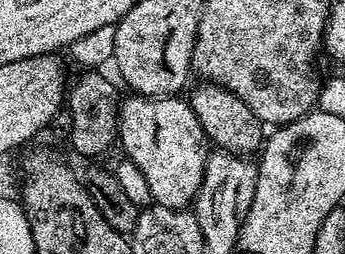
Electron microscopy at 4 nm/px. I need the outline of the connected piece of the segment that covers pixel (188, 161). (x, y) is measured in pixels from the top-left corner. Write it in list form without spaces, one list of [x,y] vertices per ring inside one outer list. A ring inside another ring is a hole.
[[[125,97],[120,104],[118,146],[124,149],[125,156],[136,165],[137,172],[144,177],[144,182],[148,185],[149,192],[152,193],[151,201],[153,203],[178,210],[191,207],[195,203],[196,194],[199,192],[204,179],[204,169],[208,163],[210,146],[204,137],[198,116],[194,116],[192,107],[183,97]]]

